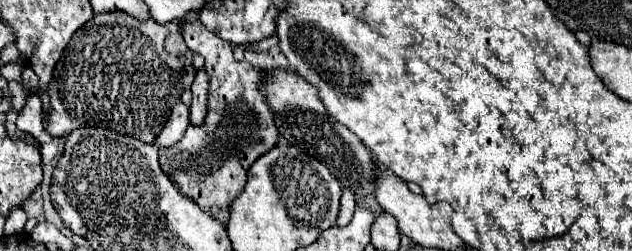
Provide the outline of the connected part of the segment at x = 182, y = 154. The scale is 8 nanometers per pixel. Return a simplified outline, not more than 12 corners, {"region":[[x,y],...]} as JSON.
{"region":[[199,19],[211,77],[203,125],[159,165],[203,211],[229,209],[279,139],[267,73]]}

